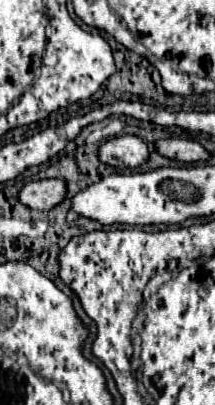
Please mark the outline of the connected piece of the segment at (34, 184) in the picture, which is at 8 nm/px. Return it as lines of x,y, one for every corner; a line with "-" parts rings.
41,179
41,181
31,181
23,185
23,189
17,193
19,201
29,207
29,209
39,209
47,211
61,203
65,195
65,181
61,179

